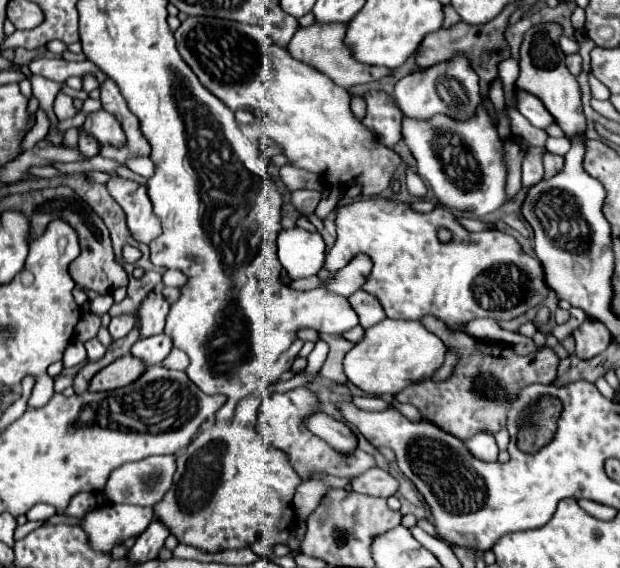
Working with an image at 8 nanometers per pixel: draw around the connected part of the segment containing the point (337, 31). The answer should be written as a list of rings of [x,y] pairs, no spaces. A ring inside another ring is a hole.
[[[313,23],[311,27],[299,29],[293,35],[293,39],[287,45],[287,51],[291,53],[291,57],[297,57],[297,61],[303,61],[305,65],[311,65],[313,69],[331,77],[331,81],[343,89],[351,89],[355,85],[365,85],[365,83],[371,83],[371,81],[377,81],[381,77],[391,75],[389,69],[369,67],[369,65],[355,61],[351,51],[345,47],[343,39],[345,39],[345,25],[317,25],[317,23]]]

